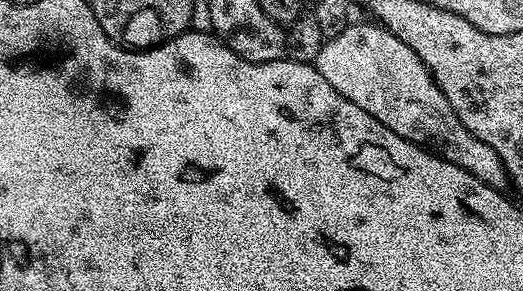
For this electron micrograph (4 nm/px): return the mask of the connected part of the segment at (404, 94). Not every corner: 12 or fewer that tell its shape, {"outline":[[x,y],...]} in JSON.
{"outline":[[376,22],[326,39],[323,78],[375,122],[501,190],[495,150]]}

